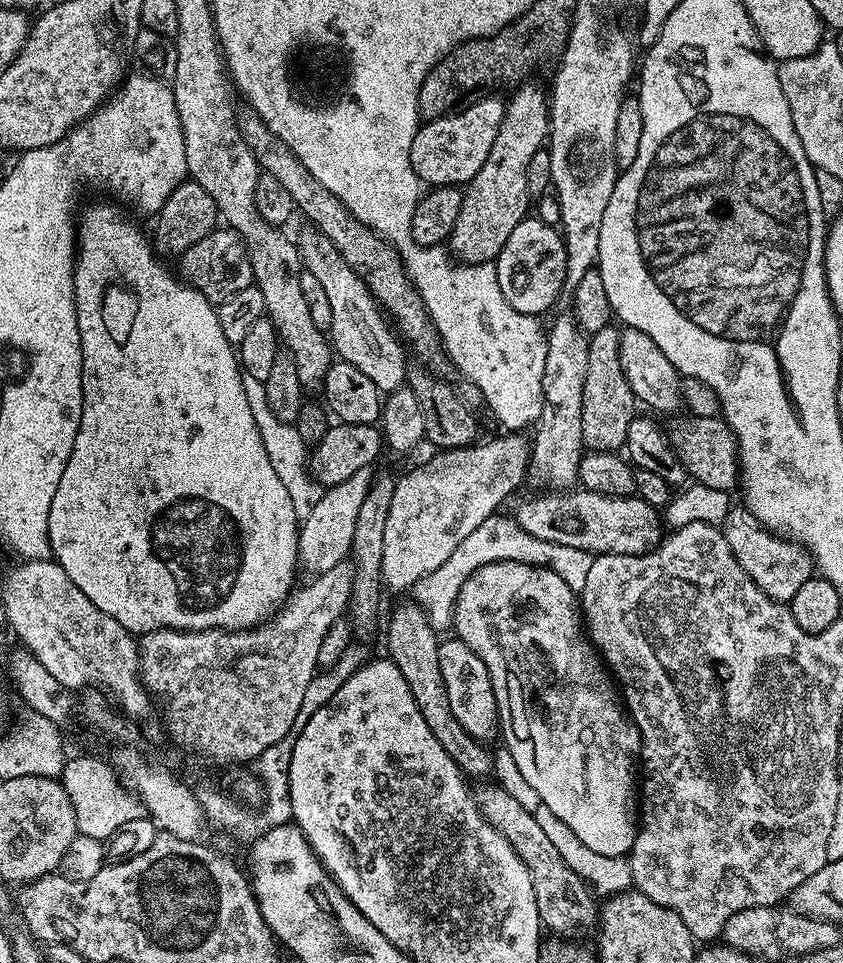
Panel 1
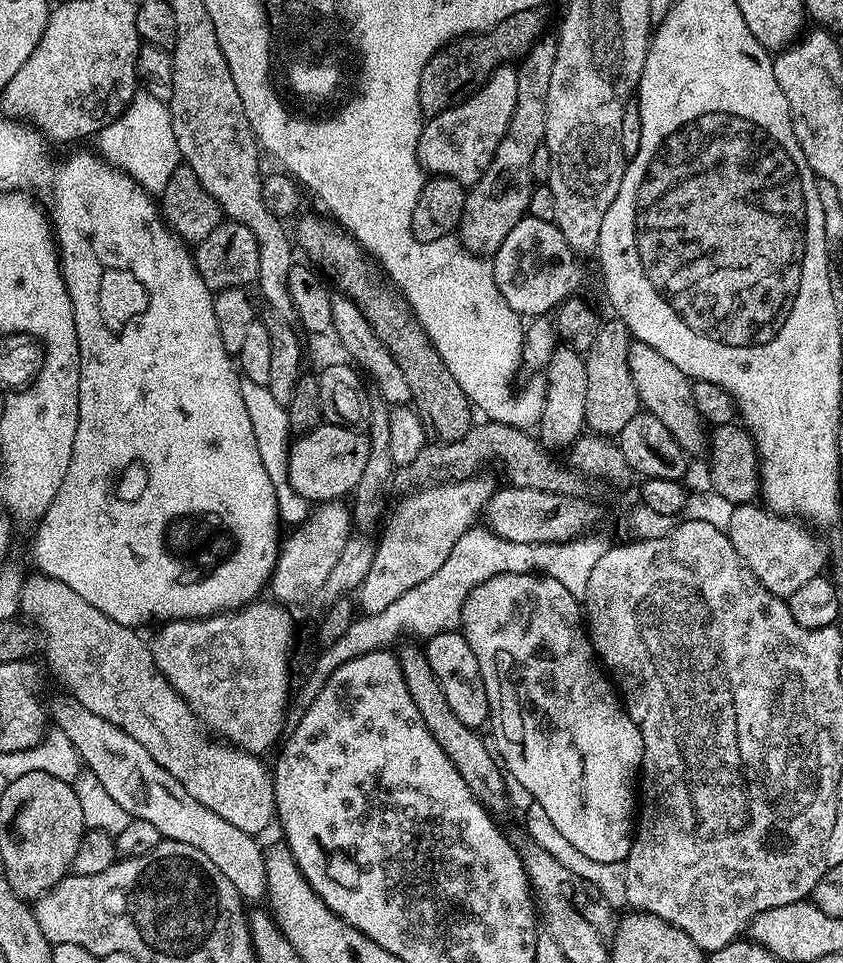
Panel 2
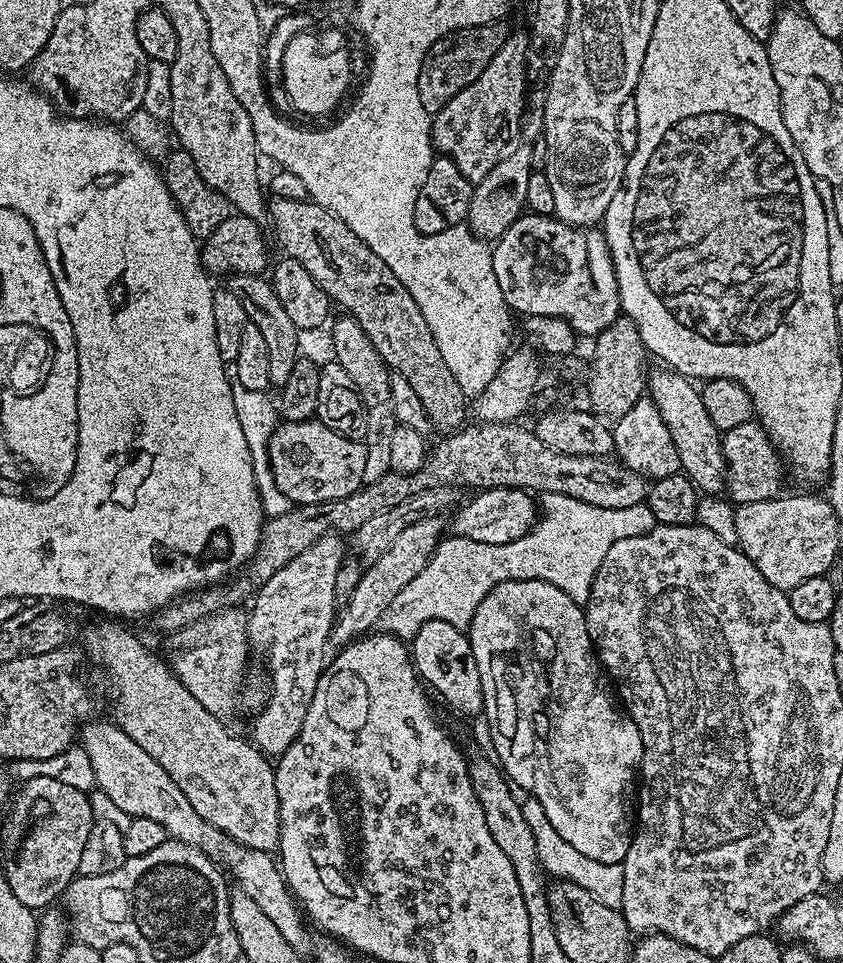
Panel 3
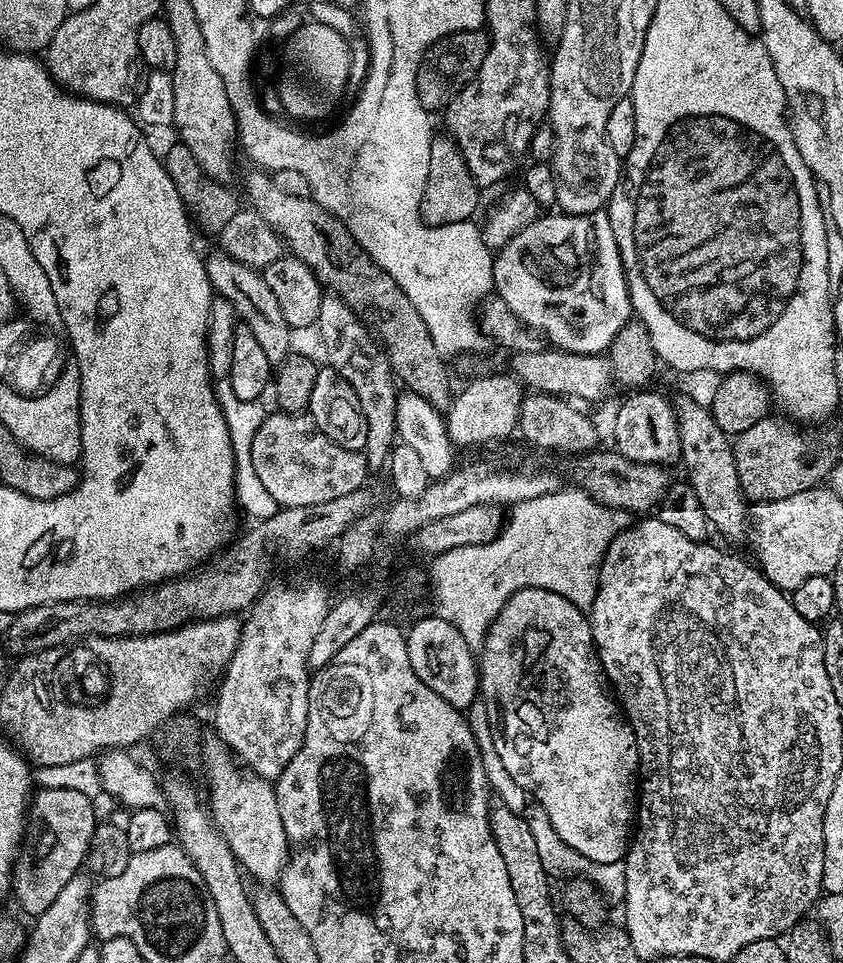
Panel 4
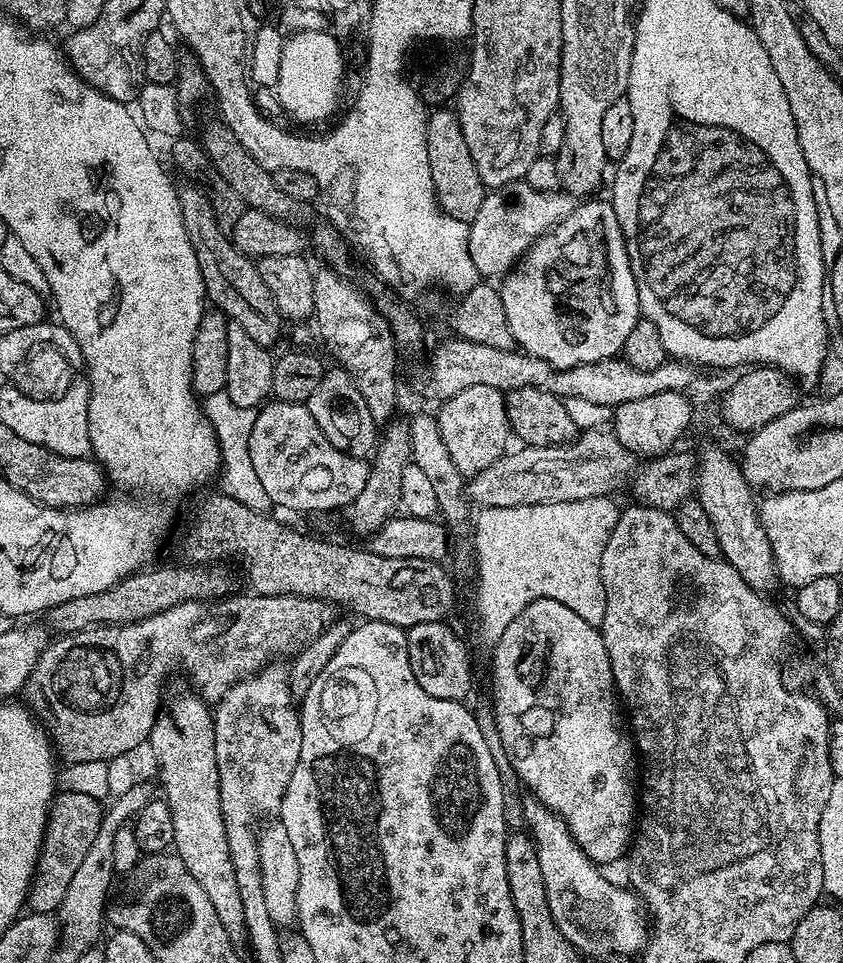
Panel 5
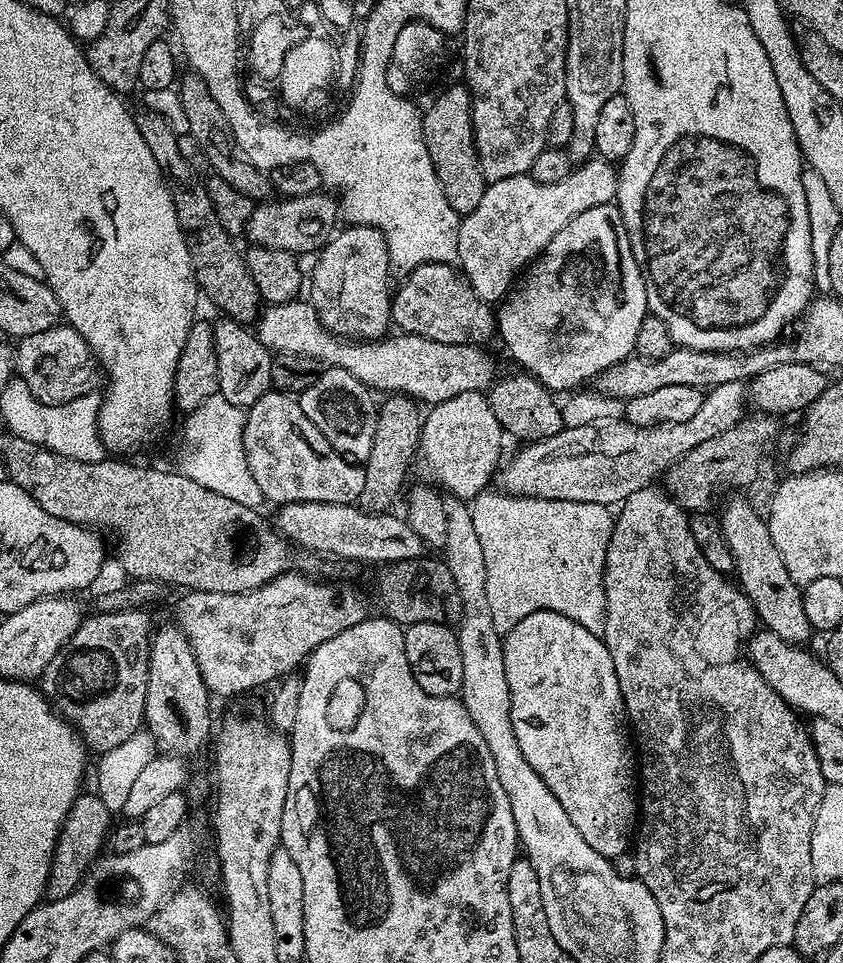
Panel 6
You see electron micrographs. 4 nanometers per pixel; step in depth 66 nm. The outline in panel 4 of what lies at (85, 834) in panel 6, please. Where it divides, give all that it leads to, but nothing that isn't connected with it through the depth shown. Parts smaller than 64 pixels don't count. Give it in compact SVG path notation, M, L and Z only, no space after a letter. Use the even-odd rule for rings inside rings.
M41 787L31 797L26 817L27 831L36 841L28 848L28 857L12 869L11 895L20 908L37 918L54 902L63 886L81 871L90 856L92 835L98 823L94 800L70 789ZM24 860L24 861L23 861Z

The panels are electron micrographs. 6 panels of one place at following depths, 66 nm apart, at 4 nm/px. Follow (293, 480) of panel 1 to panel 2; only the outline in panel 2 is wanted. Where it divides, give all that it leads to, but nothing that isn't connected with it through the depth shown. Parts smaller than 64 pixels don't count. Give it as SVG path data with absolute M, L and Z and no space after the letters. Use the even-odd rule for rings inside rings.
M241 379L240 389L242 403L246 406L246 415L250 418L250 426L254 432L254 442L258 446L258 455L262 458L262 466L266 466L266 474L270 474L270 482L276 488L281 521L285 525L300 526L310 515L310 501L295 492L288 481L288 449L294 436L288 421L288 409L274 399L274 394L270 394L267 384Z

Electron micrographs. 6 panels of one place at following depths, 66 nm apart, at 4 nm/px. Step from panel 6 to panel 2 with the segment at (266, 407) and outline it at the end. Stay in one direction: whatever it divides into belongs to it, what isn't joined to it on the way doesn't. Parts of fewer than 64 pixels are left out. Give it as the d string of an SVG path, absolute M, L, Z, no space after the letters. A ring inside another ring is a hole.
M322 422L314 430L297 435L288 449L288 481L310 502L340 500L355 493L358 478L366 470L370 442L363 431L335 422Z

